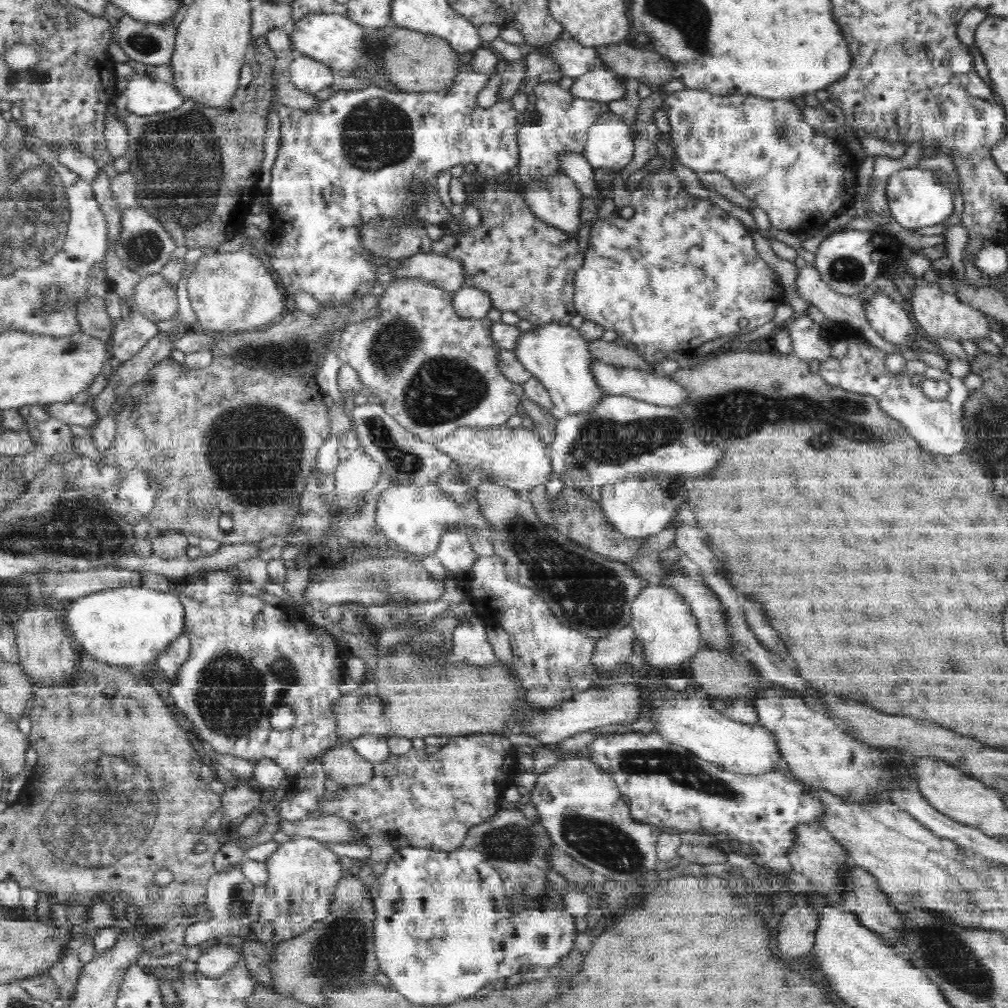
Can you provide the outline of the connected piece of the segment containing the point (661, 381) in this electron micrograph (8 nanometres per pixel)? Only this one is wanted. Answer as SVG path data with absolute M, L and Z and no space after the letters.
M596 359L591 363L591 372L606 396L632 396L650 404L676 407L687 403L687 389L667 374L660 378L654 374L644 374L642 369L616 368Z

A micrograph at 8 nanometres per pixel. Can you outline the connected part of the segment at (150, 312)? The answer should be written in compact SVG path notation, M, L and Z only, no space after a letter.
M162 273L141 278L131 300L148 320L156 323L173 318L178 308L177 291L168 287Z

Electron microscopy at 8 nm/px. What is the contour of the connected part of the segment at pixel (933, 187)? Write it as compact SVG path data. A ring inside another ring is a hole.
M919 166L899 170L890 176L884 186L889 208L887 213L902 228L910 230L942 223L954 212L953 194L932 172L926 172Z

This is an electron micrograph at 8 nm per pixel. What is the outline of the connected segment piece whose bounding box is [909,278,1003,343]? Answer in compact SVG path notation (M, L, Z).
M917 278L910 291L910 312L914 314L912 320L920 324L921 334L930 338L946 337L962 341L972 341L975 338L987 338L990 331L1002 331L1002 324L997 324L993 318L987 316L977 308L964 304L956 295L942 291L937 283L927 283L922 278Z

